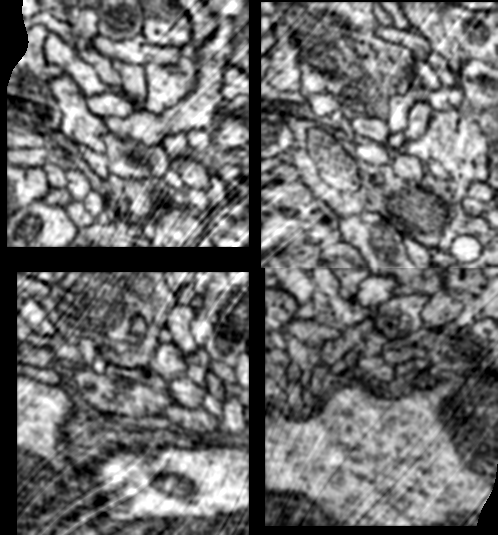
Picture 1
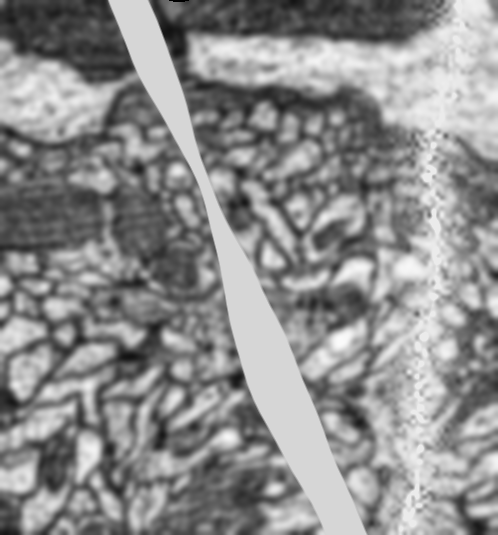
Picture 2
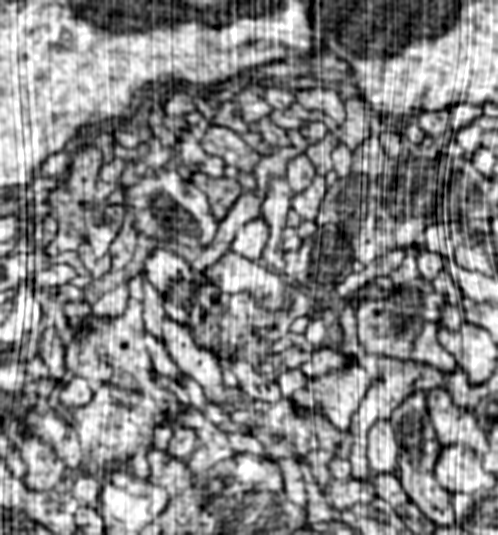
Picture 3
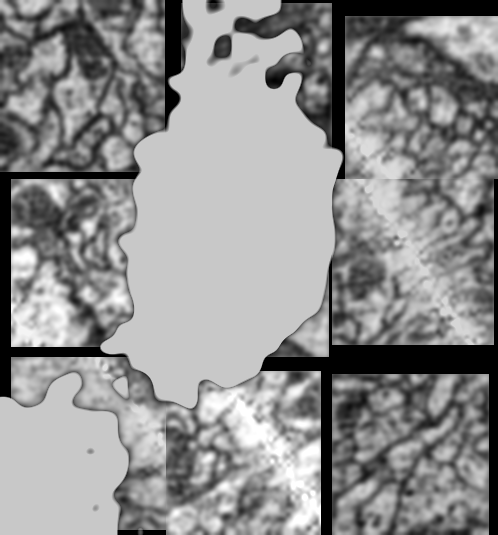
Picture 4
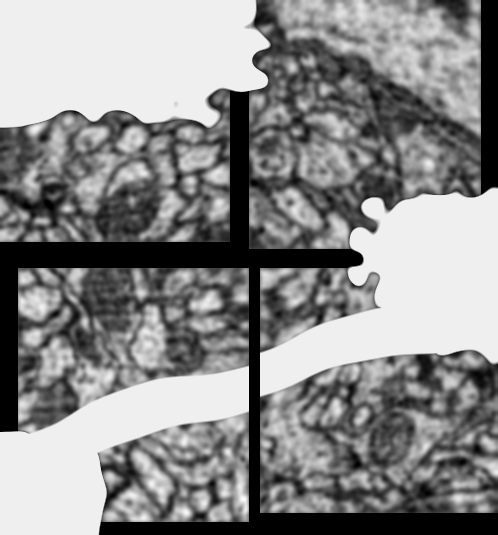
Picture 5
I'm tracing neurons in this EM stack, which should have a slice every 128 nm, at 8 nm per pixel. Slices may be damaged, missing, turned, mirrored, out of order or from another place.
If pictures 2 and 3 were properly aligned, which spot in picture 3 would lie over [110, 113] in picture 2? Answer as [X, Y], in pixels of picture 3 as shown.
[376, 91]

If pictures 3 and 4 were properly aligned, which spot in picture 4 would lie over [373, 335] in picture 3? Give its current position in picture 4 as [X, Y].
[123, 0]

